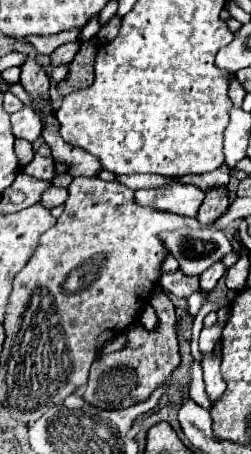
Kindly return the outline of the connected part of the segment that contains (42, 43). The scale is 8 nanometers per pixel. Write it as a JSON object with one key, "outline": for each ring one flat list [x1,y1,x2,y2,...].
{"outline":[[69,30,69,32,61,32,57,36,29,36,27,40,37,48,39,54,51,54,57,46,65,44,65,42,71,42,71,40,77,40,81,34,81,30]]}

